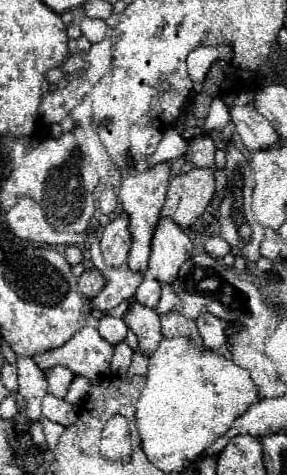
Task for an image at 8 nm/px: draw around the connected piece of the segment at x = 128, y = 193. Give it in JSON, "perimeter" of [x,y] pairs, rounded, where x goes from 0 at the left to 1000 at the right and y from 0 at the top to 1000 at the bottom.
{"perimeter":[[[551,343],[495,364],[460,364],[453,373],[439,373],[411,398],[411,419],[425,427],[425,440],[453,453],[453,474],[460,474],[460,495],[467,495],[467,512],[460,512],[460,528],[453,528],[453,562],[460,566],[509,566],[509,549],[516,549],[516,533],[523,533],[523,495],[537,486],[537,478],[551,474],[557,461],[557,440],[578,423],[578,394],[592,389],[592,373],[599,373],[599,347],[592,343]]]}

